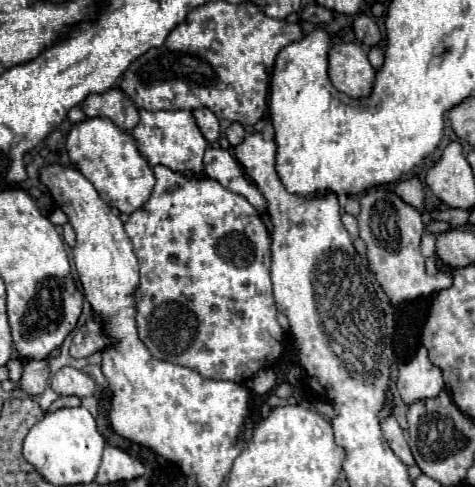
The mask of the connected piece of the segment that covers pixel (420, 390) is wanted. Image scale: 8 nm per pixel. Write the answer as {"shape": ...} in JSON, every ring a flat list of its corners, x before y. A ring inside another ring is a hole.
{"shape":[[420,348,418,356,414,356,408,364,398,366,396,386,406,404,424,398,436,398,436,394,444,388,440,368,430,362,426,348]]}

